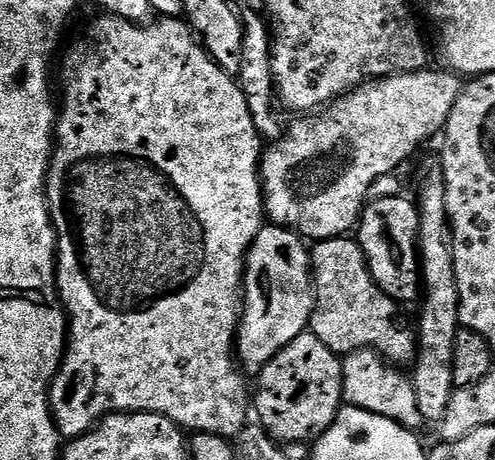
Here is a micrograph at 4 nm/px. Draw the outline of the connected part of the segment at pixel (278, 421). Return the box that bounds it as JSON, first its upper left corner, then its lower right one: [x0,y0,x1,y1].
[252,330,344,444]

